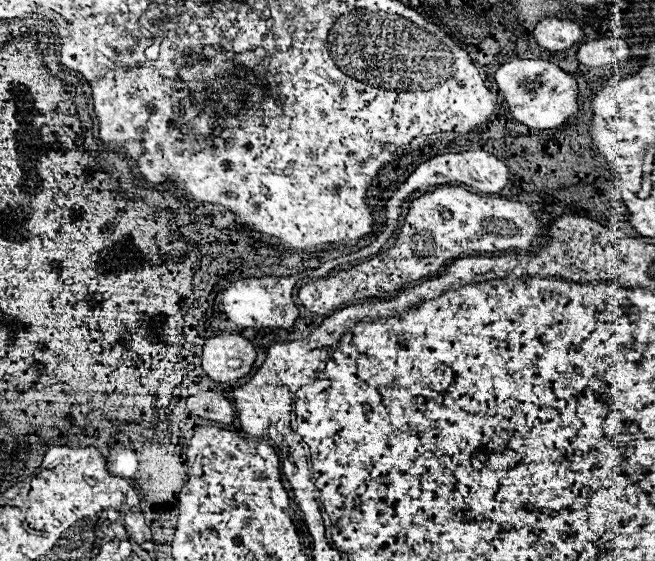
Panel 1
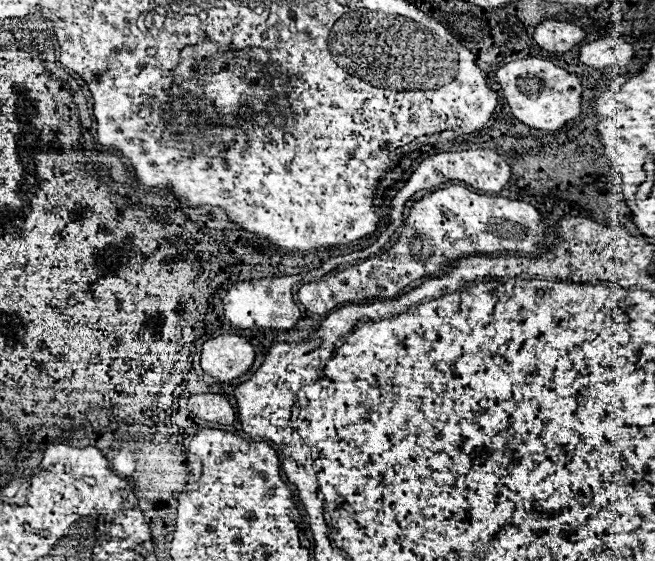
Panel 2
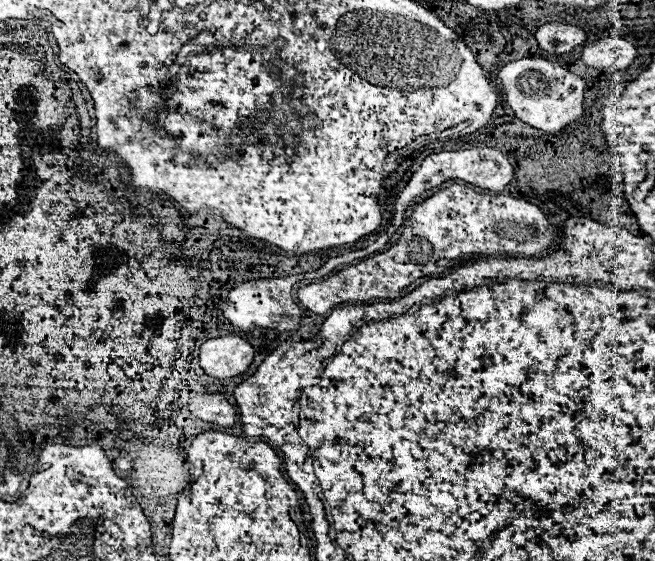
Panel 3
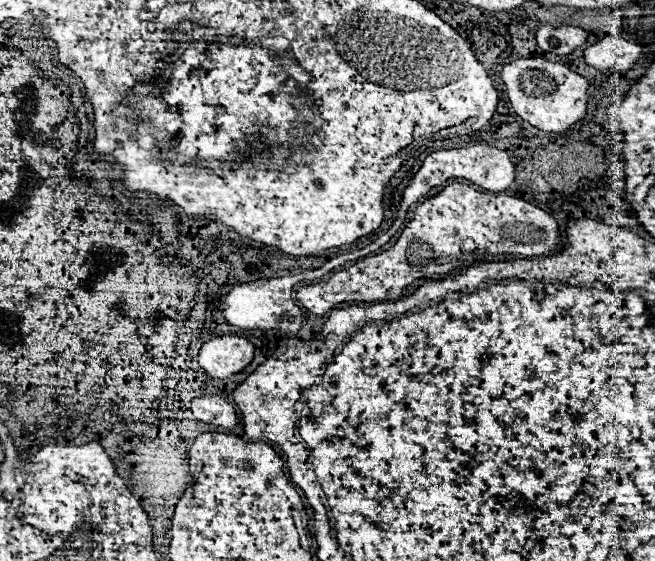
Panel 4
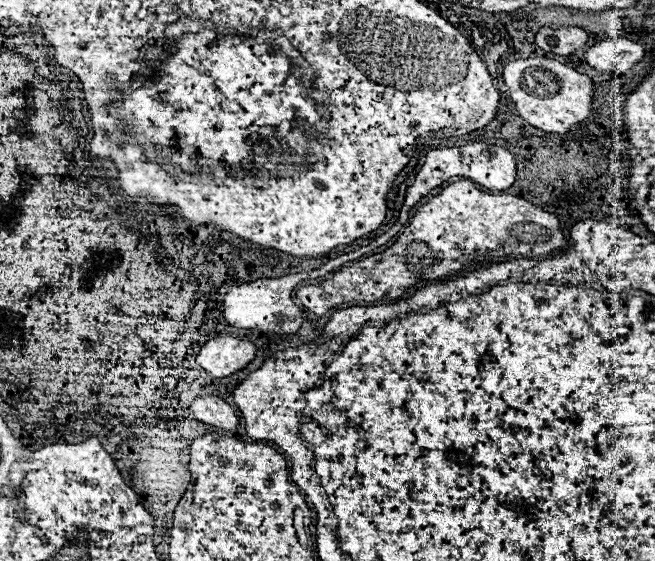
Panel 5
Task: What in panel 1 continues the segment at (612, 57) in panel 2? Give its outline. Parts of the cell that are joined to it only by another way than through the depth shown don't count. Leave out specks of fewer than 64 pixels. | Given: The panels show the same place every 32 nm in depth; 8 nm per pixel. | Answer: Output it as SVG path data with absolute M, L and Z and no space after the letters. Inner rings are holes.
M600 38L582 44L576 52L576 60L584 66L600 68L614 62L626 62L628 54L630 48L622 38Z

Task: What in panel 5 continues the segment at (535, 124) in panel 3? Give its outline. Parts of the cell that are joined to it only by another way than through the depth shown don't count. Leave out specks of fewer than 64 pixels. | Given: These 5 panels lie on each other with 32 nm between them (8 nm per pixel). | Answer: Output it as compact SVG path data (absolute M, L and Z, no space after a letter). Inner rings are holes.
M544 56L536 58L520 58L504 66L502 78L508 86L512 104L518 114L532 126L544 132L566 134L572 126L586 120L590 114L592 102L592 80L576 70L560 64L556 60L548 60Z

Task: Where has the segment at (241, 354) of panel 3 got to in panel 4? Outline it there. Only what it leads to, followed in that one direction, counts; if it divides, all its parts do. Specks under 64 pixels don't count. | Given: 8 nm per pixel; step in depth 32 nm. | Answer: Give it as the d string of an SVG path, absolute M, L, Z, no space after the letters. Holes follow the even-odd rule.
M218 336L202 344L198 362L212 378L230 378L246 370L254 360L255 347L238 336Z

